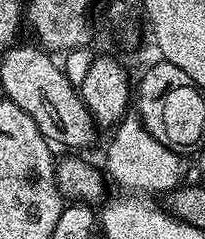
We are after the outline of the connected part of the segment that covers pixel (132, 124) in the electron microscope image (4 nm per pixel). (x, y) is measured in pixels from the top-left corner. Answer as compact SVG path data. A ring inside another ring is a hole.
M126 117L117 124L112 132L113 140L105 151L105 167L108 178L113 179L125 191L162 191L168 193L182 186L185 175L185 163L178 152L167 149L151 133L141 126L140 119Z

